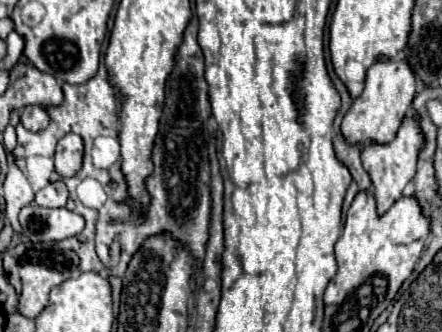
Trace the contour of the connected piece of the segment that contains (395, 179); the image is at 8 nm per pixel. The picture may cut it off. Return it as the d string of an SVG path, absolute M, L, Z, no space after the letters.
M404 119L402 127L398 129L398 135L392 143L388 143L388 145L366 145L362 149L362 163L364 163L366 173L372 179L372 187L374 187L372 193L376 197L378 215L384 215L402 197L404 187L416 175L416 159L418 159L418 151L422 149L422 145L424 145L424 139L420 135L416 121Z

